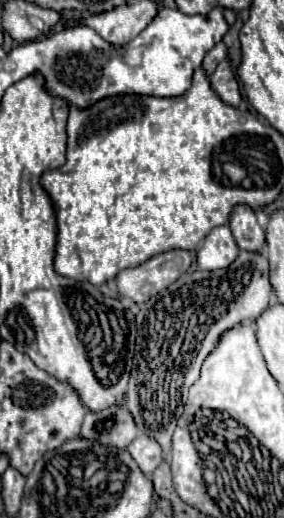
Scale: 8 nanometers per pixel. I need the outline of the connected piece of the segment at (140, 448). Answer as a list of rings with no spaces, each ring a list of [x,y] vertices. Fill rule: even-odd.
[[[139,435],[129,447],[127,451],[131,453],[131,457],[137,461],[137,465],[141,467],[141,471],[145,475],[151,475],[159,463],[163,461],[163,451],[161,445],[157,445],[157,441],[153,441],[153,437],[145,437]]]

